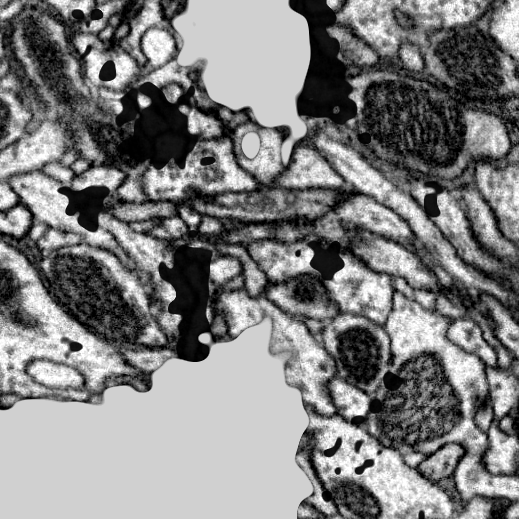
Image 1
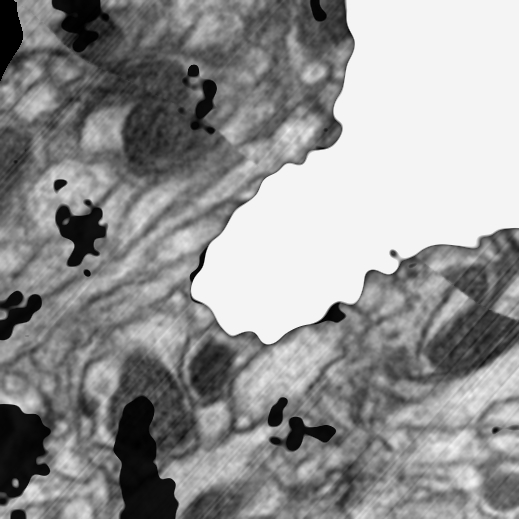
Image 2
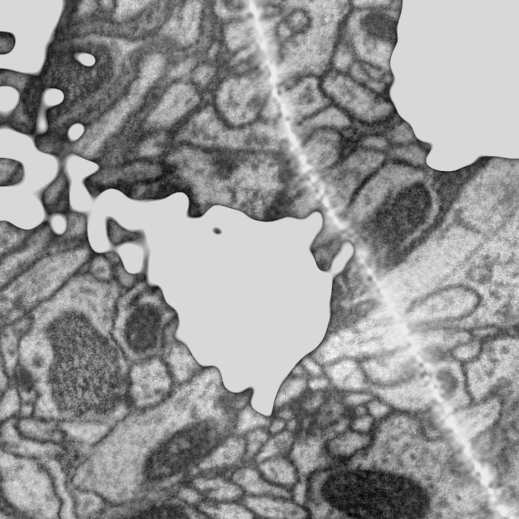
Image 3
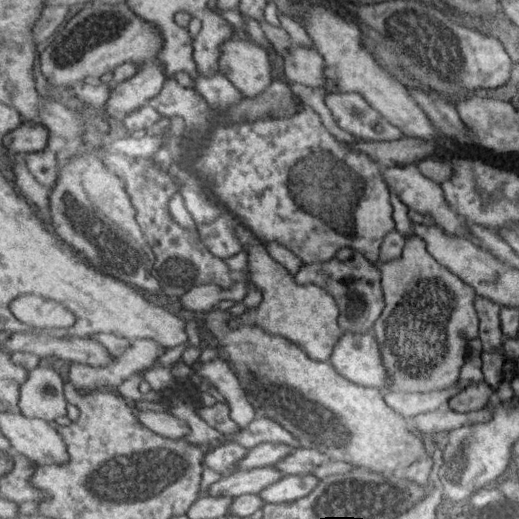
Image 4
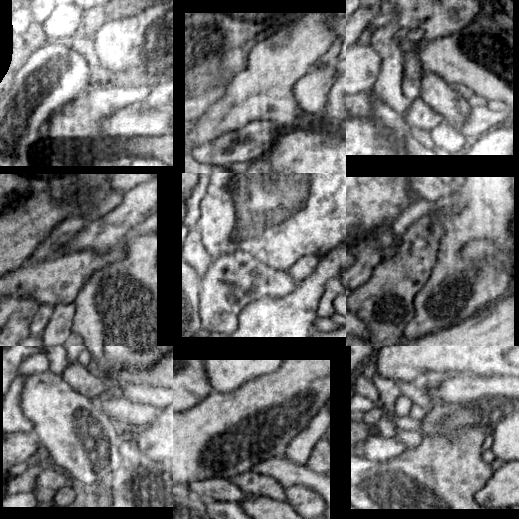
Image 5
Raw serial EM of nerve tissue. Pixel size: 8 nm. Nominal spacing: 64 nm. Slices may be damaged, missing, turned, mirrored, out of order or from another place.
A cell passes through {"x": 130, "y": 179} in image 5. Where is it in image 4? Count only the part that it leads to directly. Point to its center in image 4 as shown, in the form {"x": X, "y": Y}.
{"x": 431, "y": 169}

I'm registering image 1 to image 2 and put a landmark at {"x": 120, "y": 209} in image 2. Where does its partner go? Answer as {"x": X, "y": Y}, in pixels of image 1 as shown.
{"x": 462, "y": 203}

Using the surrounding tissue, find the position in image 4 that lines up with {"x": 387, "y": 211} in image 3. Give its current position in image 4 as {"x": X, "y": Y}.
{"x": 98, "y": 214}

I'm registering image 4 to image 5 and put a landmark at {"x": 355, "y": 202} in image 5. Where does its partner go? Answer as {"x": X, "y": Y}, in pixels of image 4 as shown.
{"x": 223, "y": 171}

